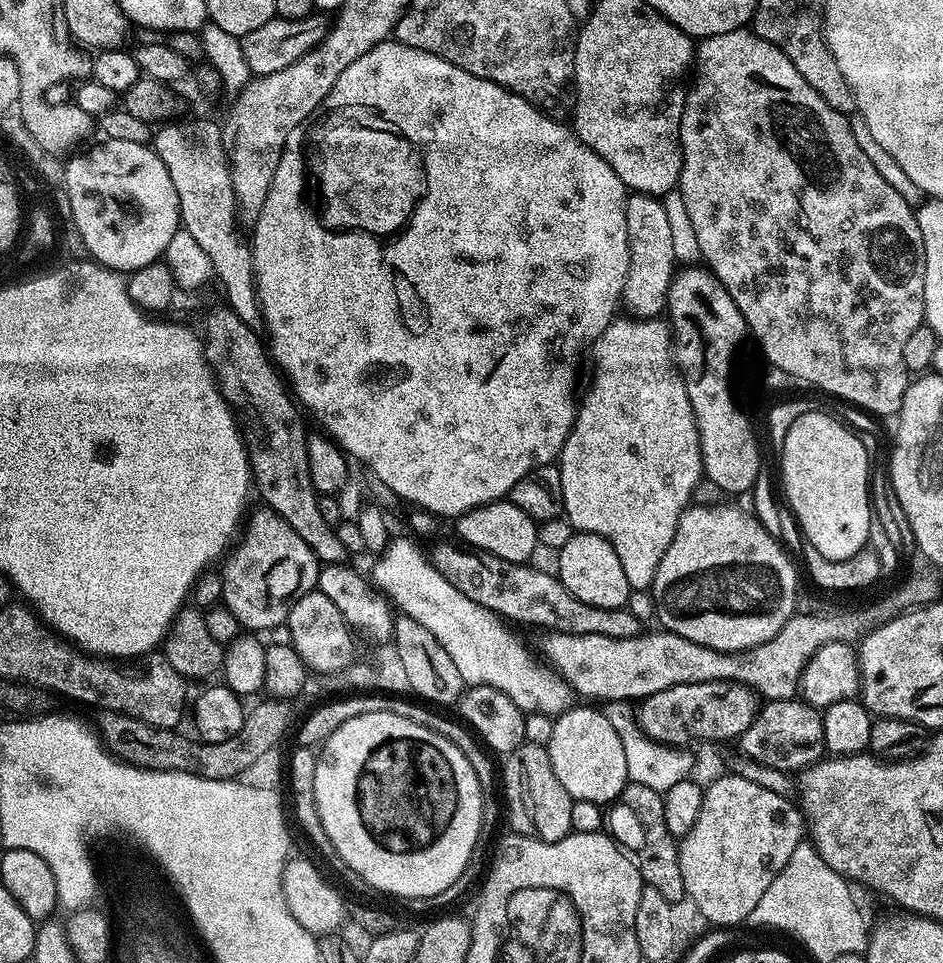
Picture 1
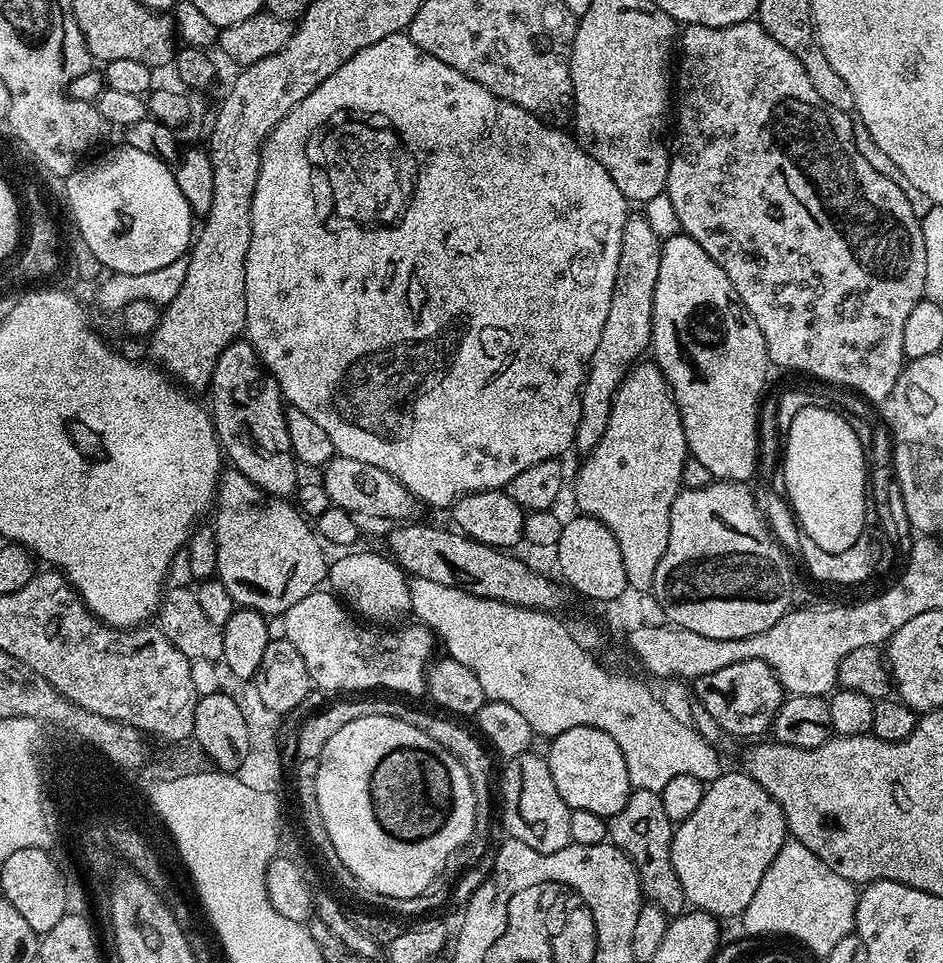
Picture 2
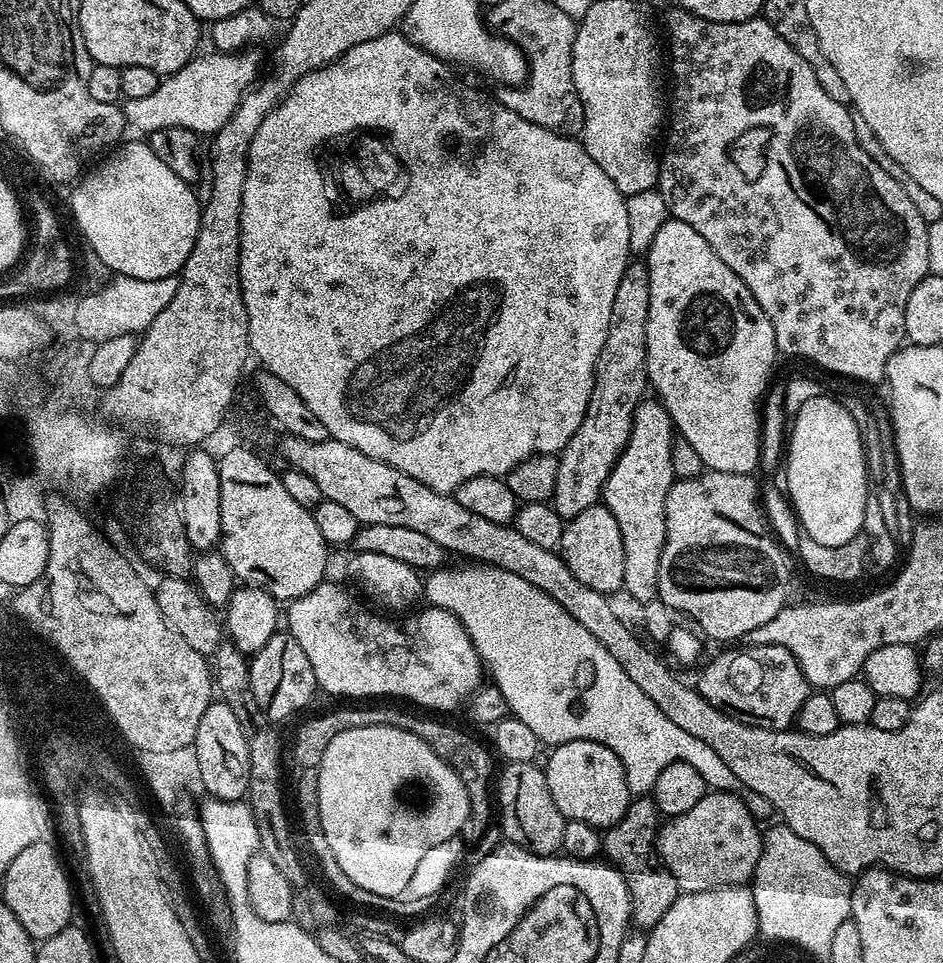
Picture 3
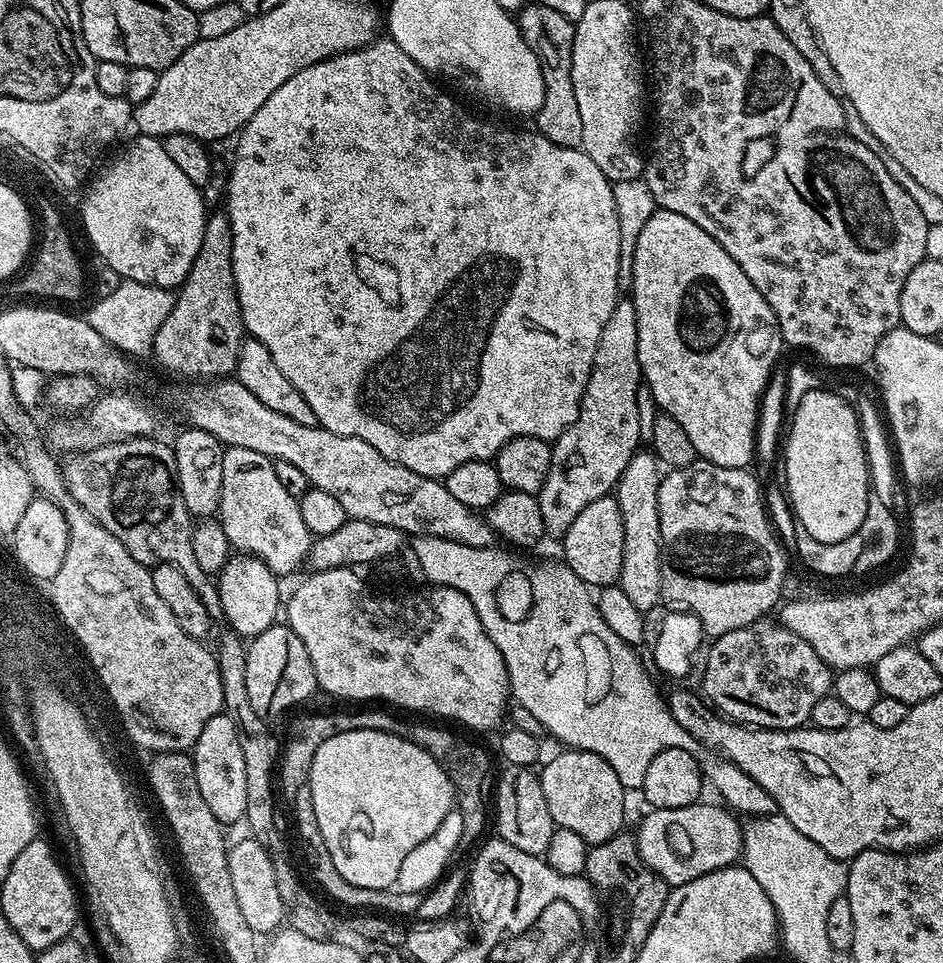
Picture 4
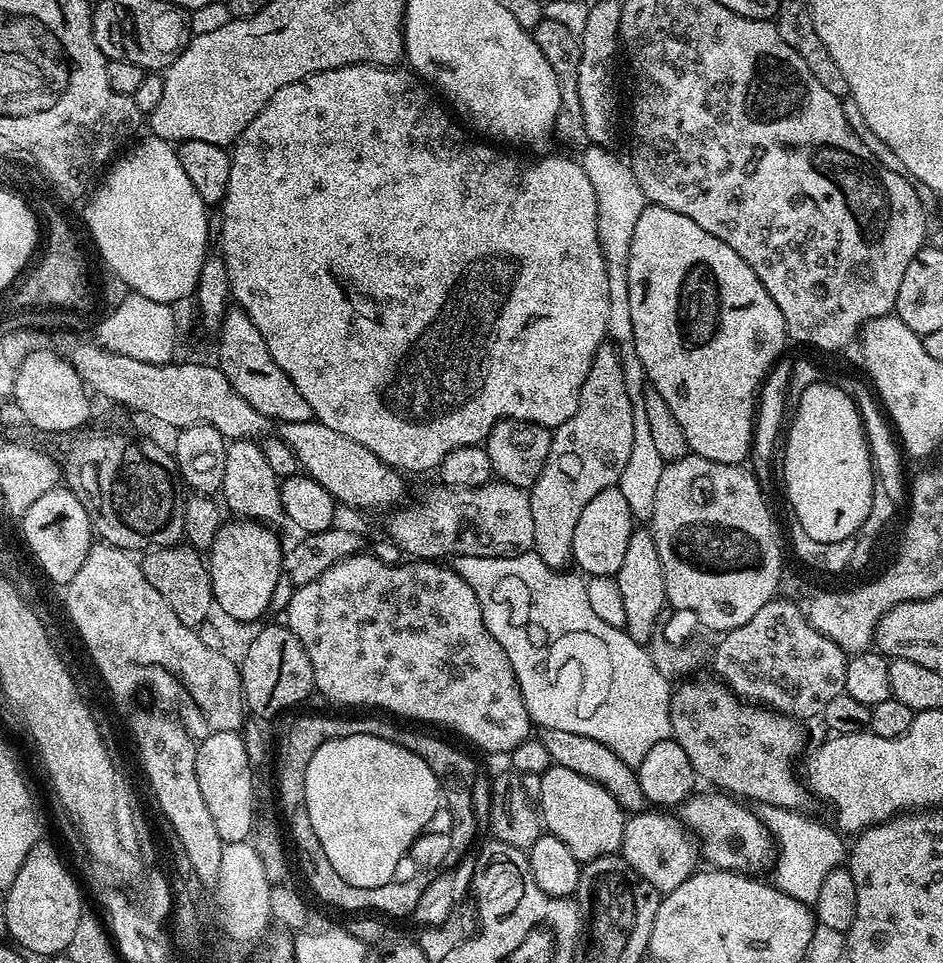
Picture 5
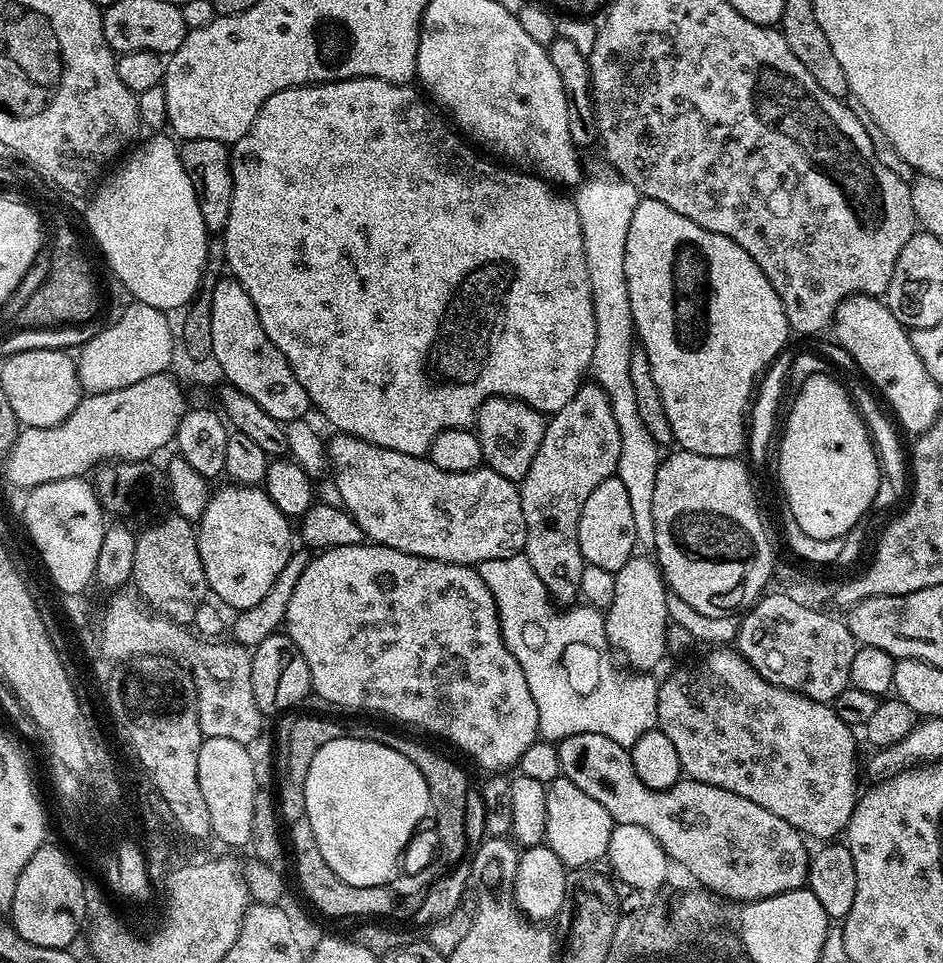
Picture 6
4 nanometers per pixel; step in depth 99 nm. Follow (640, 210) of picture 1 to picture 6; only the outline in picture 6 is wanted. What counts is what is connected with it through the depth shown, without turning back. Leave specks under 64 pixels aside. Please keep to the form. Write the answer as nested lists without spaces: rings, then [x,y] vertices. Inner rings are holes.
[[[584,382],[569,404],[562,406],[562,410],[551,413],[544,425],[542,446],[538,446],[538,454],[534,454],[530,470],[526,470],[526,478],[519,481],[522,518],[526,518],[526,546],[523,555],[527,556],[530,566],[534,566],[534,574],[542,578],[542,586],[546,586],[549,596],[557,605],[572,606],[577,603],[585,567],[582,550],[578,546],[578,518],[582,518],[582,506],[586,506],[586,498],[590,498],[594,486],[616,475],[621,450],[622,442],[616,415],[612,412],[612,401],[600,389],[599,384]]]

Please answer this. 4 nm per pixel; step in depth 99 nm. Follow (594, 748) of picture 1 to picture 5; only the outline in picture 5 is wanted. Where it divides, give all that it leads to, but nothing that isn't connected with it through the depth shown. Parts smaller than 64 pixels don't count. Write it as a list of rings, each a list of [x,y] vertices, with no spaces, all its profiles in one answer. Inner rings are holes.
[[[553,764],[540,776],[540,790],[538,793],[538,811],[543,827],[554,838],[559,838],[566,844],[570,854],[581,862],[587,862],[603,856],[614,856],[619,853],[622,846],[622,834],[626,819],[625,809],[620,807],[618,801],[598,782],[586,778],[582,774],[576,774],[574,770],[566,770],[566,766]]]

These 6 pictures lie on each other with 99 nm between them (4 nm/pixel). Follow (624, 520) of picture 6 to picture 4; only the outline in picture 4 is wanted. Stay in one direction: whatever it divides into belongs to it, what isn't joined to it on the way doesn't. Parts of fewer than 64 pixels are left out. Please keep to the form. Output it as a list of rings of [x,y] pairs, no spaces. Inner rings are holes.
[[[609,494],[590,502],[562,538],[564,544],[563,563],[567,564],[584,584],[601,590],[608,585],[615,585],[622,570],[622,542],[624,541],[624,523],[622,510],[618,510],[615,495]]]

